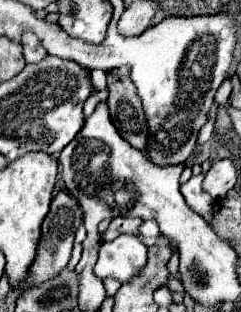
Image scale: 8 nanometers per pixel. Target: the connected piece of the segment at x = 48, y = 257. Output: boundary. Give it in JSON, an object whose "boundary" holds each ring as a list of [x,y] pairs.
{"boundary":[[[60,191],[52,205],[50,205],[50,211],[48,215],[44,217],[44,223],[42,223],[42,237],[38,241],[38,251],[36,251],[36,259],[32,261],[30,265],[30,271],[26,275],[26,279],[22,281],[22,289],[32,289],[32,287],[38,287],[50,279],[54,279],[70,261],[70,255],[72,255],[72,245],[74,245],[74,233],[76,229],[82,225],[82,207],[78,205],[78,201],[66,193],[66,191]]]}

